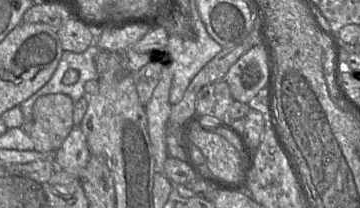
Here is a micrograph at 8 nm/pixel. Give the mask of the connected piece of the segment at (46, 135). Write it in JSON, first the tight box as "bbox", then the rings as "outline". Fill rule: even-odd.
{"bbox":[30,93,75,152],"outline":[[[64,93],[43,95],[36,100],[30,133],[36,151],[55,152],[62,145],[75,126],[74,105],[73,100]]]}

